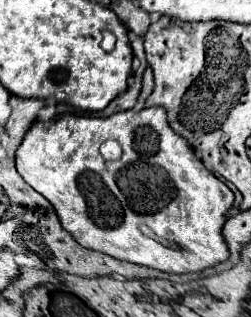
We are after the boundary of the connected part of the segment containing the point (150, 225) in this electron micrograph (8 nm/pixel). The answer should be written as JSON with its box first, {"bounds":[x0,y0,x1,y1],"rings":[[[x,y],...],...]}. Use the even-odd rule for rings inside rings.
{"bounds":[17,108,235,274],"rings":[[[163,108],[125,110],[107,118],[65,114],[59,120],[37,122],[17,150],[17,172],[51,202],[61,226],[83,248],[169,274],[199,272],[229,258],[221,228],[235,196],[223,180],[203,166],[185,138],[179,138],[169,126]],[[109,138],[117,140],[123,148],[123,156],[115,162],[105,160],[99,152],[99,146]]]}

